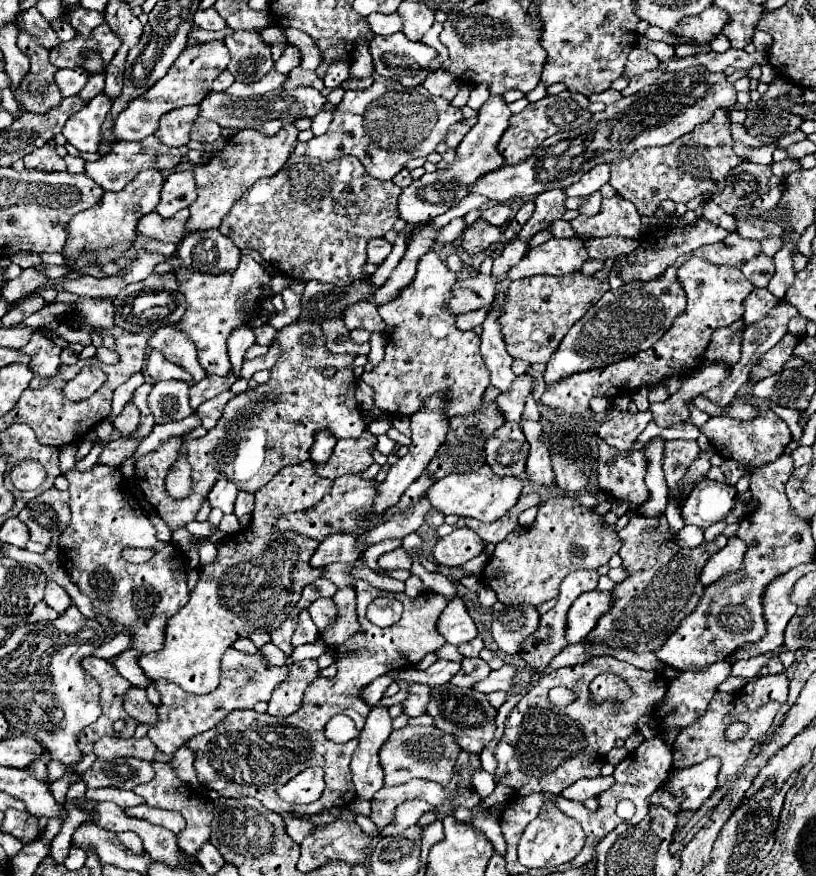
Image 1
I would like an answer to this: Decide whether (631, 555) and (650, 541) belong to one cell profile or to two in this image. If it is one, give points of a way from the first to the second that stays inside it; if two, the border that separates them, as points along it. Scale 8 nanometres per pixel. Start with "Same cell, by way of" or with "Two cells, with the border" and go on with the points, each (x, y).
Same cell, by way of (641, 552)

